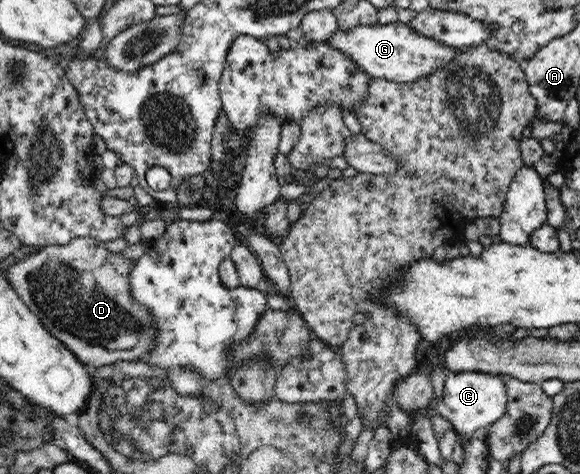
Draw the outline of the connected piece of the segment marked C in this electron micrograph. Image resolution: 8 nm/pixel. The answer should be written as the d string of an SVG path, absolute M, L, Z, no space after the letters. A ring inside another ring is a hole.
M448 372L445 376L443 395L437 405L432 409L419 409L419 411L405 411L415 421L419 416L429 418L442 415L449 421L456 433L471 437L492 423L495 423L505 412L508 404L508 393L500 374L483 372Z

